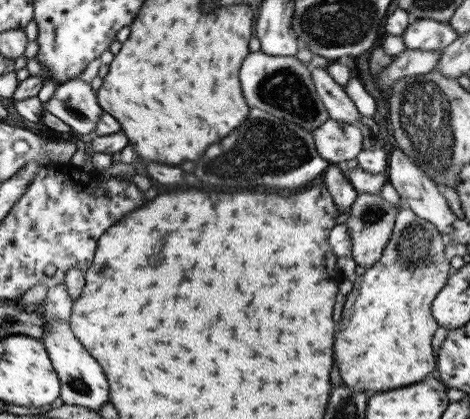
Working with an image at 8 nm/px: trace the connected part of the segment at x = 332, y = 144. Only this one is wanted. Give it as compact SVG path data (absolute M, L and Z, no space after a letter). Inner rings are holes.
M329 117L312 132L317 152L330 163L348 162L362 149L362 132L354 124Z

